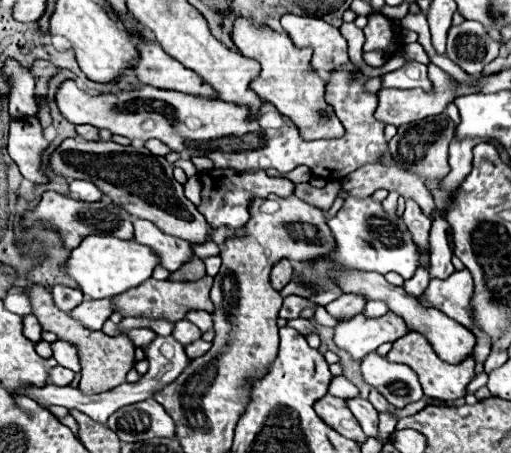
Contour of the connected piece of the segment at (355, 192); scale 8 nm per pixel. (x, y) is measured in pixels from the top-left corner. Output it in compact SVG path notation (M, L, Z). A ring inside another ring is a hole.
M369 164L369 166L361 166L359 170L351 172L347 178L341 180L343 190L349 196L355 198L367 198L371 196L375 190L385 188L385 190L393 190L403 194L403 198L411 198L415 200L425 214L431 216L433 212L433 196L429 192L429 188L425 186L425 182L401 168L397 168L395 164Z

